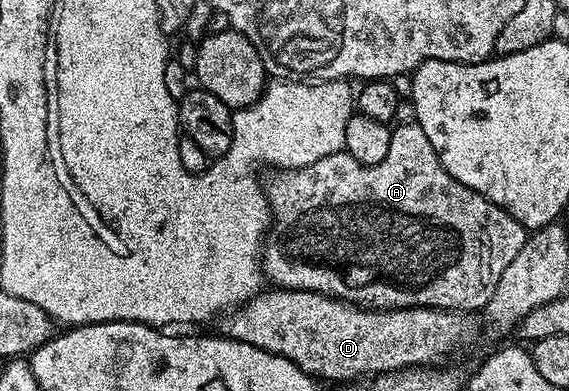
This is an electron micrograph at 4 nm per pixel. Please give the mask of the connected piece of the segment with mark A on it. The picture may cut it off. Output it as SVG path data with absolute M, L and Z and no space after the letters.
M417 122L398 123L391 130L388 153L384 155L379 163L366 167L356 157L347 155L345 150L332 153L328 157L320 157L307 167L292 167L289 169L278 169L274 175L264 183L266 199L270 202L270 214L272 222L269 232L264 240L264 258L262 269L267 280L271 284L282 289L293 289L296 291L321 291L332 299L345 299L356 307L367 309L393 309L396 307L436 307L444 311L459 311L462 313L478 313L485 308L486 303L496 290L496 281L500 281L500 273L508 269L508 264L516 253L524 245L528 234L527 228L520 226L515 219L504 209L500 209L492 201L488 201L480 193L468 189L460 181L456 181L440 165L440 157L436 157L436 149L432 149L432 141L420 129Z

